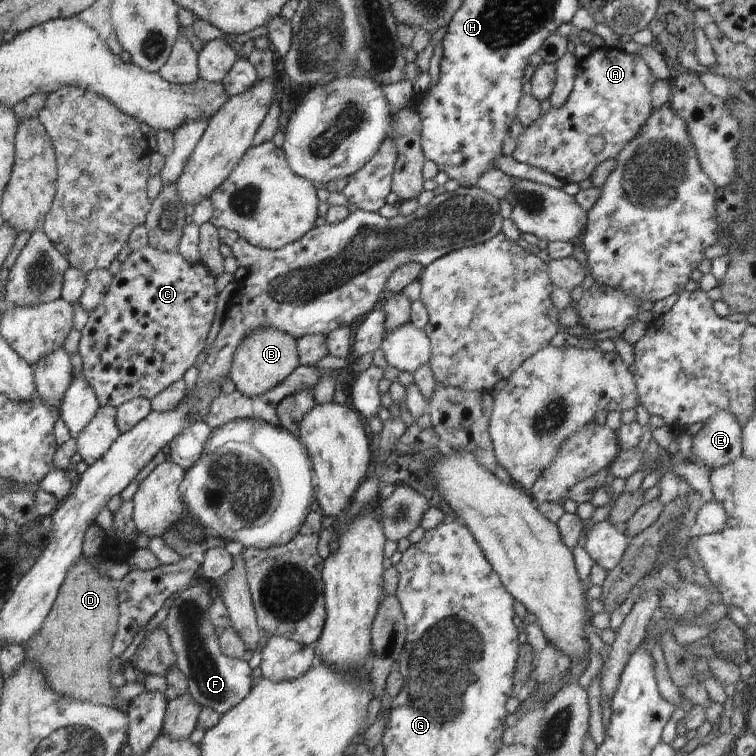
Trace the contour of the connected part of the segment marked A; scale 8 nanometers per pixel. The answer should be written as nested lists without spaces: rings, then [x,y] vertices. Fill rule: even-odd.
[[[602,46],[577,60],[576,74],[573,80],[573,89],[568,100],[559,109],[552,109],[544,116],[534,121],[529,127],[525,127],[524,133],[515,139],[516,149],[512,158],[518,162],[528,163],[534,168],[540,168],[548,174],[552,174],[564,182],[564,184],[582,182],[590,178],[592,171],[600,162],[610,157],[616,158],[628,141],[631,141],[644,121],[651,115],[652,87],[657,81],[650,67],[638,53],[627,53],[621,49],[611,49]],[[594,136],[605,139],[605,148],[598,154],[593,154],[588,147],[588,141]]]

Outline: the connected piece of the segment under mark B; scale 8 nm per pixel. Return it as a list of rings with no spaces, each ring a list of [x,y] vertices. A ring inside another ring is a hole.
[[[263,327],[250,333],[234,353],[229,376],[238,391],[249,398],[267,393],[278,386],[299,364],[297,340],[274,327]]]

